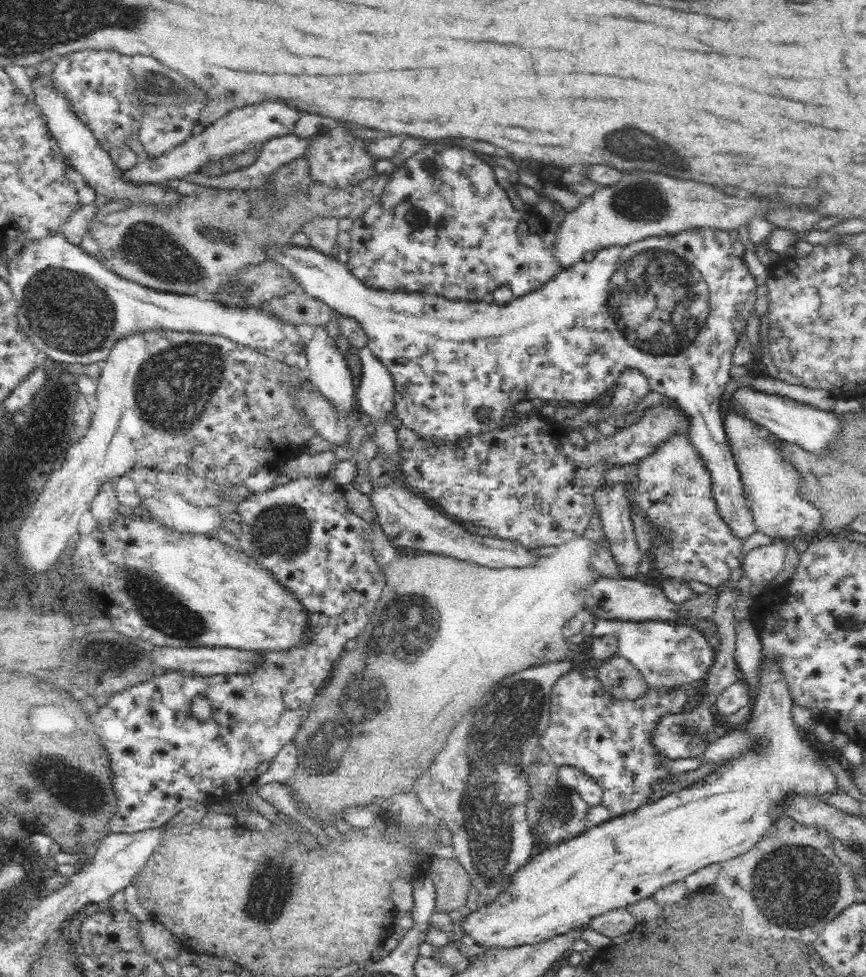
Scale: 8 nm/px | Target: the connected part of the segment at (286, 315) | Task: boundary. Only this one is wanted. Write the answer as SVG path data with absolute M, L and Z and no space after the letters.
M289 293L264 299L263 308L269 308L276 316L286 322L311 326L326 324L330 318L331 309L322 300L306 293Z

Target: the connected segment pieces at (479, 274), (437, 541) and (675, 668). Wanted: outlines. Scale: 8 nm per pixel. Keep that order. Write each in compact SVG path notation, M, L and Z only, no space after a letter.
M442 142L424 143L420 150L416 150L408 160L396 168L388 178L384 190L376 202L364 211L358 218L354 219L354 225L349 229L349 247L347 248L348 260L345 263L354 278L358 279L364 287L372 291L390 293L392 295L398 293L416 294L430 297L442 297L452 302L482 302L488 293L494 293L500 290L502 286L510 287L514 294L514 298L518 299L530 295L532 292L538 291L542 286L550 283L554 276L563 269L562 261L557 255L558 231L556 231L556 242L536 242L532 240L532 224L530 224L530 216L526 216L525 210L520 210L514 206L514 202L510 200L510 194L506 192L502 186L499 186L495 174L490 165L484 162L483 158L479 158L481 154L476 152L464 152L460 146L446 146Z
M398 483L382 488L374 487L370 499L380 523L394 546L420 548L426 552L438 553L459 561L491 567L523 565L534 560L534 550L527 550L516 541L487 536L478 538L462 530L460 525L444 516L437 505L414 491L401 487Z
M602 619L596 623L593 638L610 636L616 639L617 654L630 660L644 673L646 681L655 688L672 688L690 681L706 678L717 654L707 634L690 623L671 620L642 620L638 622Z

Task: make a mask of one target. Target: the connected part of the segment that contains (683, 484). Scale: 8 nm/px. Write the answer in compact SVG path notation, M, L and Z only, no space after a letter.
M678 436L664 444L652 456L648 456L644 462L639 463L638 488L632 494L630 500L635 500L647 514L647 520L660 527L671 530L672 539L668 543L655 545L652 550L652 561L662 572L664 577L674 577L686 582L700 582L711 587L718 587L725 580L729 580L731 570L739 563L742 542L736 540L730 532L728 525L715 513L716 504L711 495L709 472L701 462L698 452L695 450L688 436Z

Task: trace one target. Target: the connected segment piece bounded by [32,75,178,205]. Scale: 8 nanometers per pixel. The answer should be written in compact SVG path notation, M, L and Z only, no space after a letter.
M33 75L33 89L36 93L36 104L42 108L45 118L48 120L47 127L52 136L54 136L60 151L65 157L66 163L70 168L75 169L81 174L88 184L92 184L96 192L104 194L113 200L120 198L131 198L133 202L140 199L158 201L160 205L174 204L177 199L178 192L172 188L158 185L148 185L146 187L128 187L124 183L120 183L118 179L118 168L115 166L110 156L98 147L98 143L94 139L94 135L79 121L76 120L70 112L67 112L65 100L49 88L49 83L45 82L45 78L38 78Z

